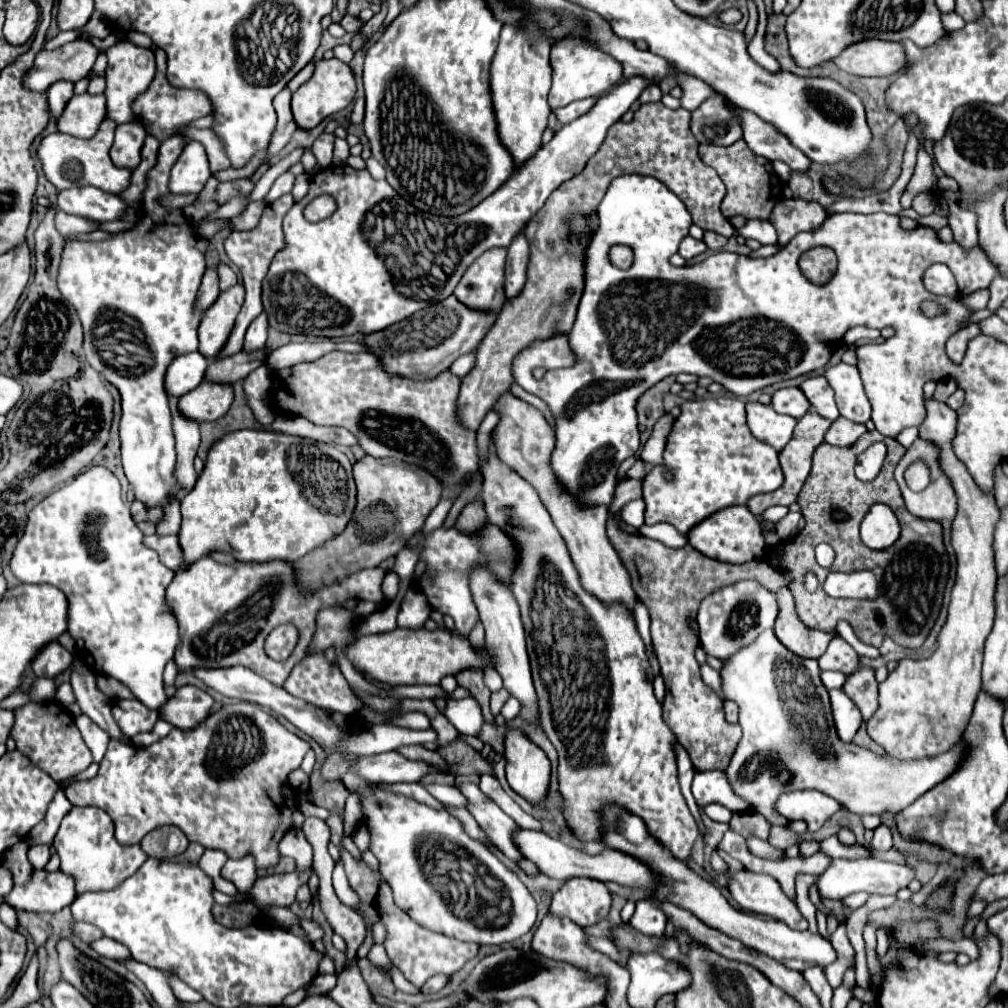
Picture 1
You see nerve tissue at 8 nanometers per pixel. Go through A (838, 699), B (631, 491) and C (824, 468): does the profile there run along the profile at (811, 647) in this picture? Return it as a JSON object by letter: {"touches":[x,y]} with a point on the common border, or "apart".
{"A":"apart","B":"apart","C":{"touches":[801,620]}}

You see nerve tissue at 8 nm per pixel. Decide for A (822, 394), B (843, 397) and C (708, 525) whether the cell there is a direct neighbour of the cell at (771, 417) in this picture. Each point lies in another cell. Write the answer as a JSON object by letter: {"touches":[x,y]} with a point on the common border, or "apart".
{"A":"apart","B":"apart","C":"apart"}

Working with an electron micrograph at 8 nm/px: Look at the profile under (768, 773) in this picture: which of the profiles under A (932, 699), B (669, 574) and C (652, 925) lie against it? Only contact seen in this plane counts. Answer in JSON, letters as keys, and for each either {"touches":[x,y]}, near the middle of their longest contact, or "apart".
{"A":{"touches":[918,759]},"B":{"touches":[737,745]},"C":"apart"}

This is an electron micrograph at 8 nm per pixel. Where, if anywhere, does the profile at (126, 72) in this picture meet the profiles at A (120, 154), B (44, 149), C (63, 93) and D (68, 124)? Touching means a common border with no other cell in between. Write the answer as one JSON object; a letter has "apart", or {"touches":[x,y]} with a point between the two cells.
{"A":{"touches":[127,122]},"B":{"touches":[111,119]},"C":"apart","D":{"touches":[105,104]}}

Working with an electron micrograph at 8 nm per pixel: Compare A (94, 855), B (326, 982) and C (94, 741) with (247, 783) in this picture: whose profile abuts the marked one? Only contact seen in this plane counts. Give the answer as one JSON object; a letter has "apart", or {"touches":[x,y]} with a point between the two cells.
{"A":{"touches":[111,821]},"B":"apart","C":{"touches":[105,750]}}

